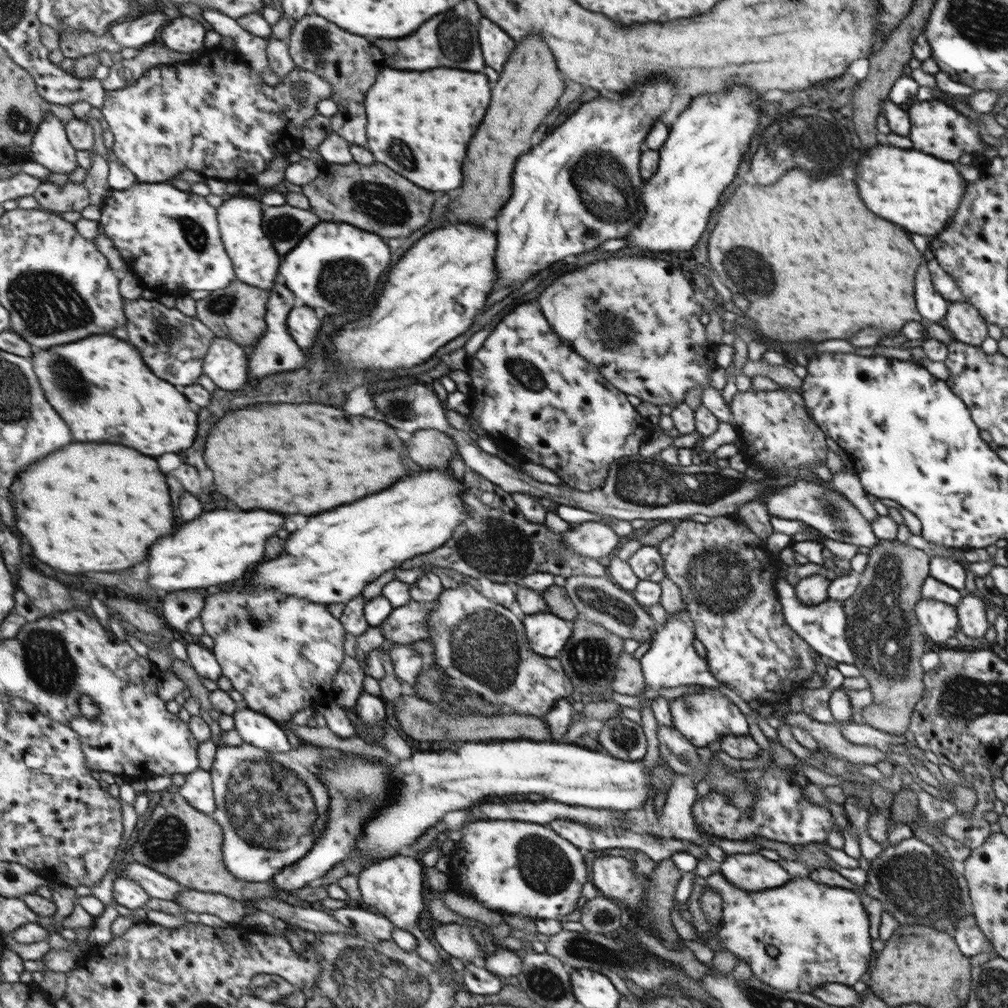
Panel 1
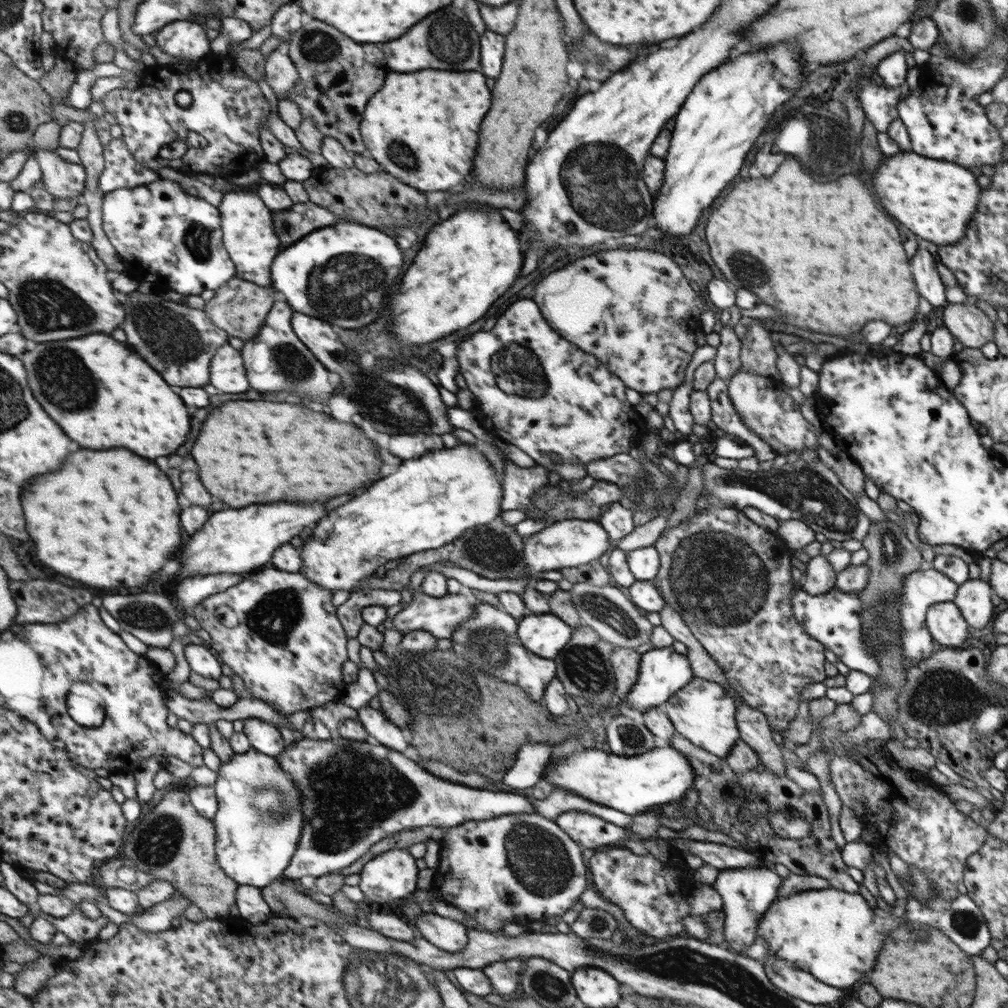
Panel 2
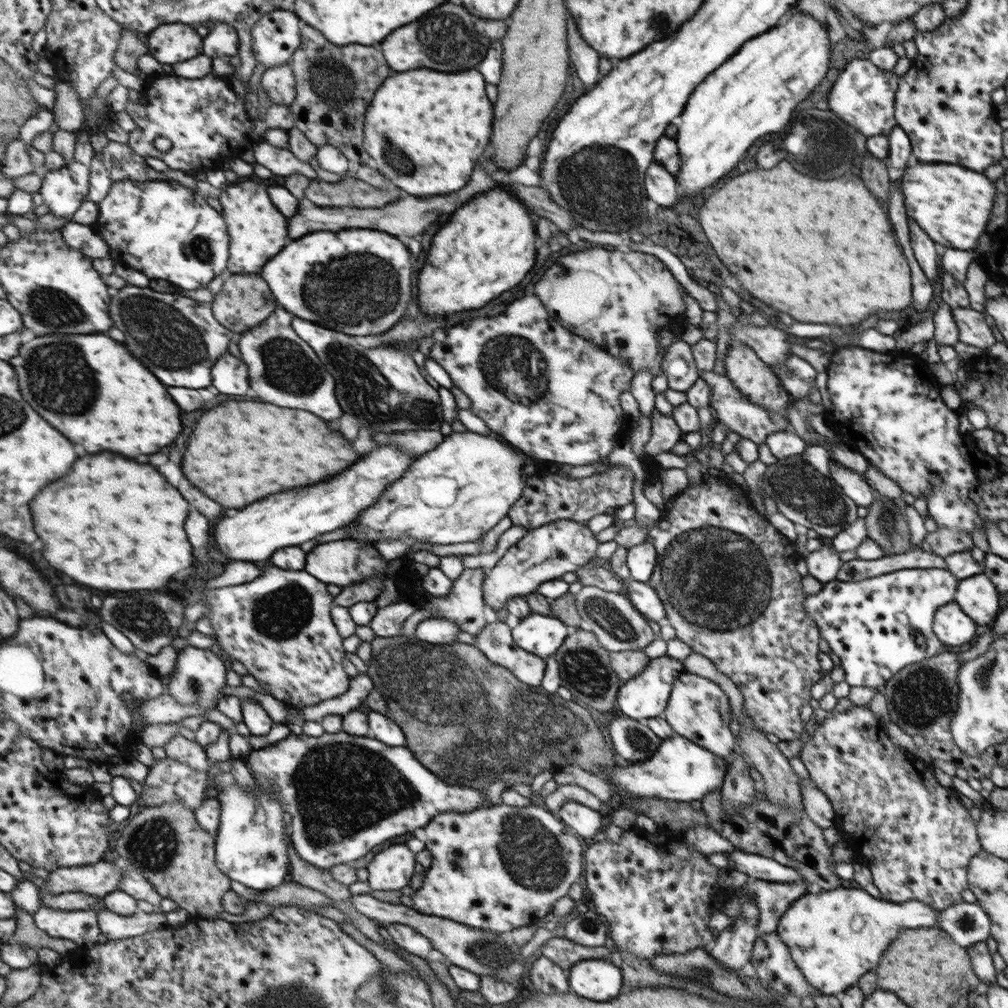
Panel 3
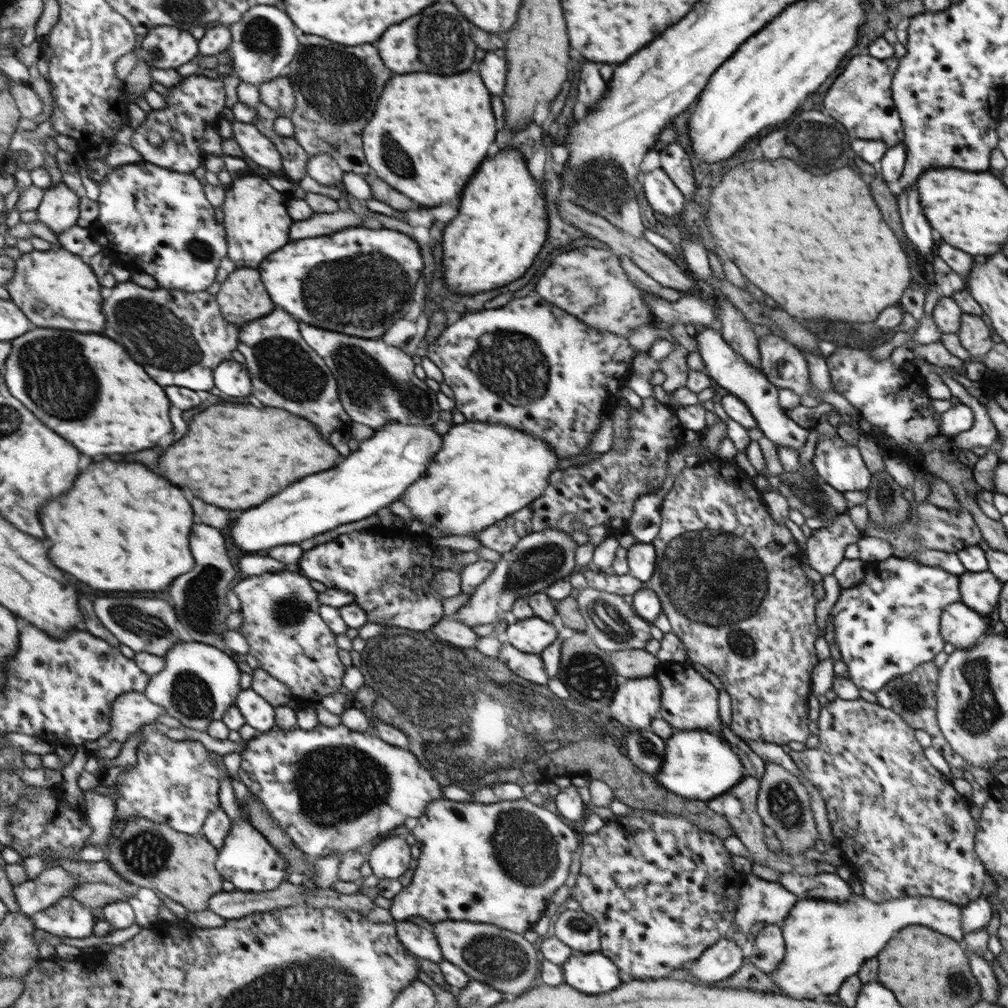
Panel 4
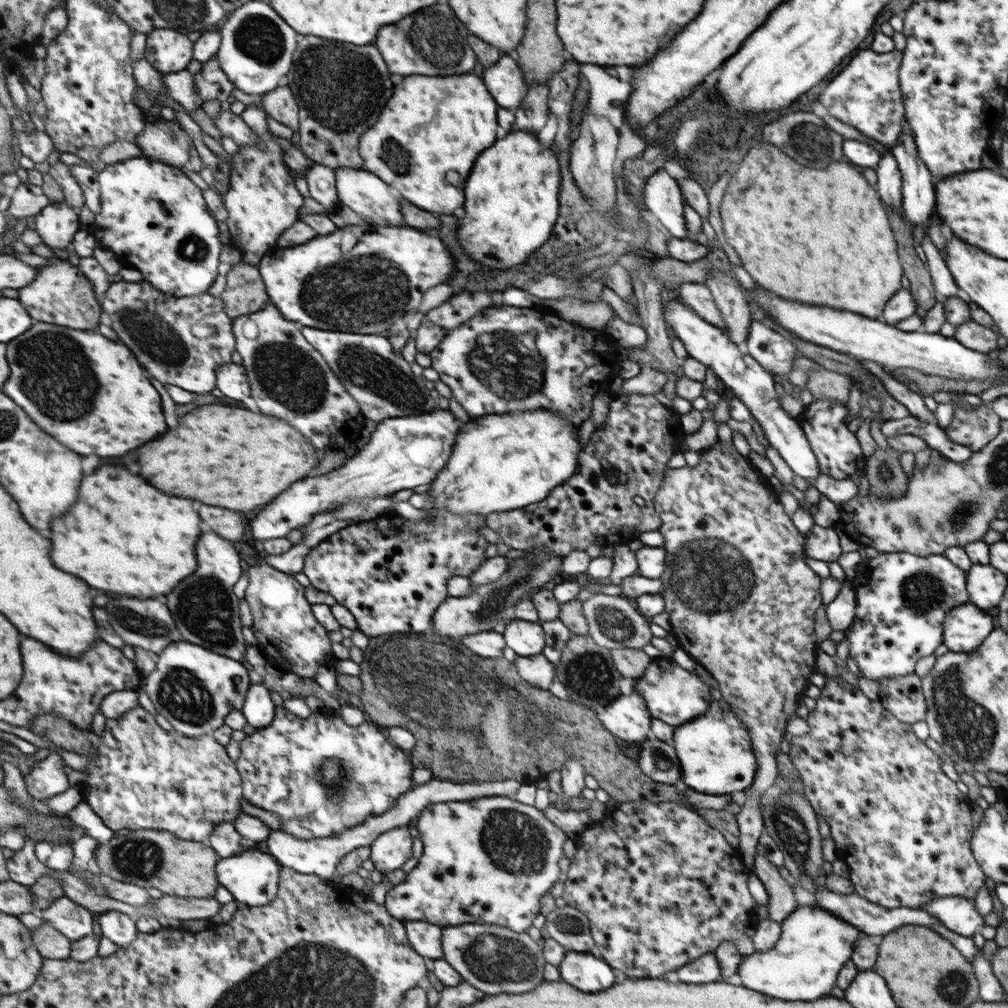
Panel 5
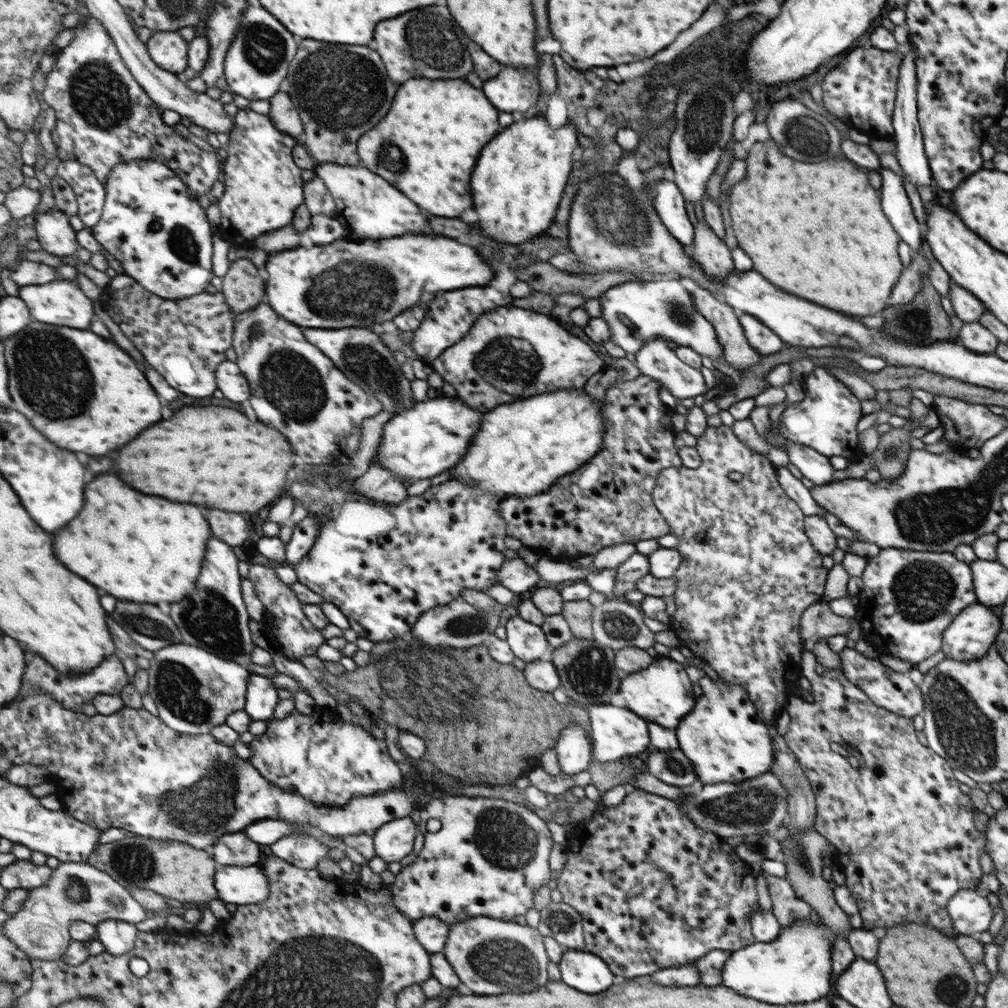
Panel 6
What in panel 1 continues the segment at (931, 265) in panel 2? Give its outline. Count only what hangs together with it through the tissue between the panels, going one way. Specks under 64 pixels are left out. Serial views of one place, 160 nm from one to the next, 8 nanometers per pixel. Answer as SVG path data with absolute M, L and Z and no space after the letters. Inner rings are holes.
M924 263L923 266L919 266L919 274L915 274L915 307L917 306L919 314L930 323L938 323L950 308L950 302L943 299L932 287L929 271Z

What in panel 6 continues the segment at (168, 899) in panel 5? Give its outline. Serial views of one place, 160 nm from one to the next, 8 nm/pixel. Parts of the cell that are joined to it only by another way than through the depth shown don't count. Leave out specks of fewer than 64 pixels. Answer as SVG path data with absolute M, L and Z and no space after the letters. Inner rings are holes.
M62 862L54 869L50 884L30 891L23 908L4 923L7 938L20 946L31 959L59 960L72 943L72 922L82 920L98 926L107 920L123 920L132 924L147 920L145 908L130 891L110 874L89 862Z

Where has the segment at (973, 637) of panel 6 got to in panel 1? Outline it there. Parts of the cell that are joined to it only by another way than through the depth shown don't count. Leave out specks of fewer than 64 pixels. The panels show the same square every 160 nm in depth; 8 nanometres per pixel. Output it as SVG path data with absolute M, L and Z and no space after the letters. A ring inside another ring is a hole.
M920 598L915 605L915 614L927 638L933 643L951 645L954 632L958 630L957 611L953 605L935 599Z

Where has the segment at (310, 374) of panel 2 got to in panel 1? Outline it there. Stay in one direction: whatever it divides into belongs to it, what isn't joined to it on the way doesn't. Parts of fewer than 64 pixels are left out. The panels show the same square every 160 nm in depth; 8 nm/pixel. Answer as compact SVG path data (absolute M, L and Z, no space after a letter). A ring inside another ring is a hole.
M275 282L273 290L271 290L271 302L267 302L266 321L268 331L255 344L253 352L249 355L249 368L251 379L258 381L259 379L277 374L277 372L285 372L285 370L297 370L301 366L305 366L308 361L304 350L299 348L299 344L295 344L295 340L291 338L289 330L287 330L287 318L289 312L295 308L295 294L283 284L283 282Z

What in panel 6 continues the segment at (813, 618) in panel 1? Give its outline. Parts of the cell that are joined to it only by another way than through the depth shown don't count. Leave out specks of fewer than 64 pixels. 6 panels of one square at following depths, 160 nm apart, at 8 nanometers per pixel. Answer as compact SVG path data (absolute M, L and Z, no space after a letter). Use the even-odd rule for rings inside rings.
M879 549L877 555L867 558L861 578L860 605L872 632L870 644L882 657L897 657L907 660L914 667L942 647L942 632L951 619L969 604L977 602L974 594L973 572L966 562L961 562L952 553L939 551L917 552L916 550Z

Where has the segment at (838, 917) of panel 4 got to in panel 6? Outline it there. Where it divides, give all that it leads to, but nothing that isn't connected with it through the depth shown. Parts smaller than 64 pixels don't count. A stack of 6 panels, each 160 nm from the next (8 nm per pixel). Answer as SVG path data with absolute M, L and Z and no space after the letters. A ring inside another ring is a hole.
M958 890L946 906L954 933L976 936L987 930L993 912L987 899L975 890ZM799 920L781 930L775 940L757 942L730 953L721 969L723 986L767 1004L797 1004L823 998L831 984L831 950L835 934L825 925Z

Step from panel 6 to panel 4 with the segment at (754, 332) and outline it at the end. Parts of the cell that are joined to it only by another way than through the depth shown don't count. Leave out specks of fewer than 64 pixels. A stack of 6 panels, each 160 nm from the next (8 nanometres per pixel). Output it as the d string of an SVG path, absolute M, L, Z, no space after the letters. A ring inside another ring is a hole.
M771 332L759 338L758 346L760 372L767 377L767 380L773 384L773 386L777 388L787 388L787 390L791 390L791 392L794 392L798 396L803 396L803 394L814 396L810 391L812 390L812 384L810 383L808 364L801 350L781 338L776 332Z

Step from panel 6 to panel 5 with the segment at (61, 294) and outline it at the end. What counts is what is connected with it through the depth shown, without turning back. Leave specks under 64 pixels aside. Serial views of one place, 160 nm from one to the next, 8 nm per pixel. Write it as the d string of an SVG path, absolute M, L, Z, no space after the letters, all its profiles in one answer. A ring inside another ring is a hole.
M48 259L47 265L37 267L38 275L33 282L18 289L18 299L37 321L69 326L77 330L93 330L101 320L101 304L93 292L94 284L85 276L80 266L73 266L67 259Z

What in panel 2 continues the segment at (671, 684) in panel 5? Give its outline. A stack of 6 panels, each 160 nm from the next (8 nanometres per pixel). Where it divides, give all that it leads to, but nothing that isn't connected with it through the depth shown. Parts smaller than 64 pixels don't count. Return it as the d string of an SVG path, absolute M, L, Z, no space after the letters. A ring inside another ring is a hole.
M699 678L691 679L685 688L679 689L669 698L662 709L677 734L719 758L725 758L730 747L740 738L734 718L733 699L723 687L715 683Z

